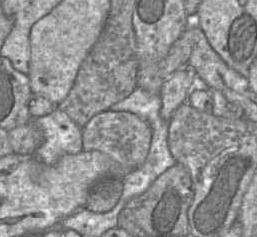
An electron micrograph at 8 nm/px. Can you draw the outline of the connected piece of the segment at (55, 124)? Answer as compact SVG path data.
M57 108L45 116L32 119L44 136L44 141L34 153L41 162L55 164L62 156L83 151L80 128L64 112Z

